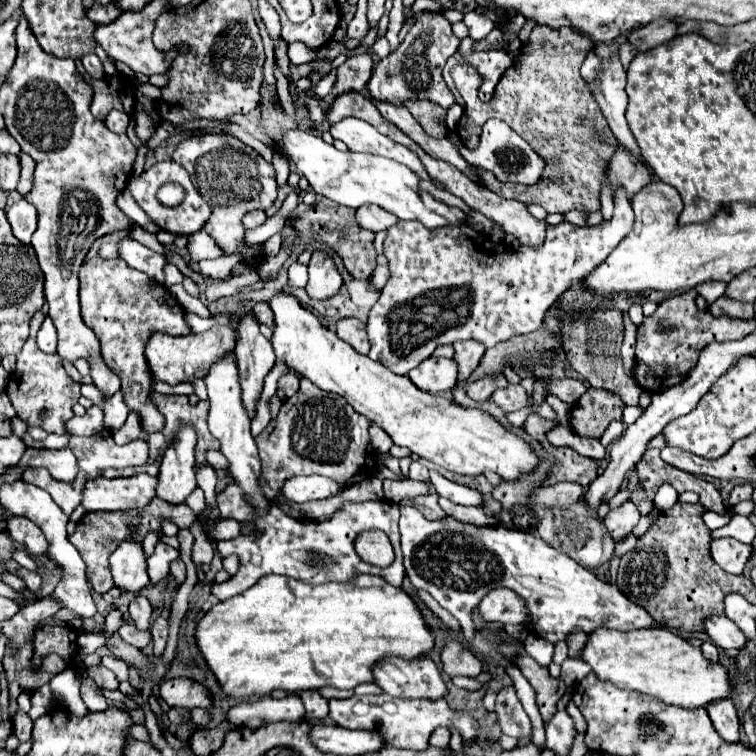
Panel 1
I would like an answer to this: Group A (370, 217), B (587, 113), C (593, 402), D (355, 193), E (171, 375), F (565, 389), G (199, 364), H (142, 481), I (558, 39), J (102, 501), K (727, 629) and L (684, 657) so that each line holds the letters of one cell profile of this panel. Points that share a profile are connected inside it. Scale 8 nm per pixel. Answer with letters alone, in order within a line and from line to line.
A
B I
C
D
E G
F
H J
K
L

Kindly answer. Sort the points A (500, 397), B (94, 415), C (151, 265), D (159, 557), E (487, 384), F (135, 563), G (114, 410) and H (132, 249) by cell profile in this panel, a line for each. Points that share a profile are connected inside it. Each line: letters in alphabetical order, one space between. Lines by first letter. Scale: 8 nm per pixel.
A
B
C H
D
E
F
G

